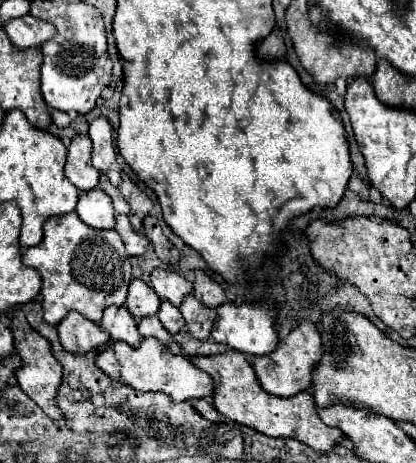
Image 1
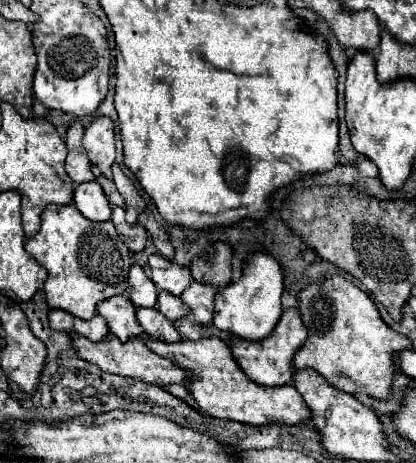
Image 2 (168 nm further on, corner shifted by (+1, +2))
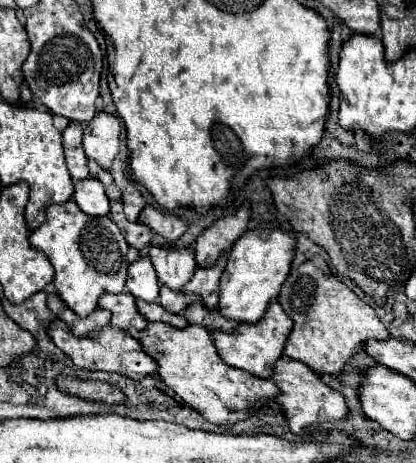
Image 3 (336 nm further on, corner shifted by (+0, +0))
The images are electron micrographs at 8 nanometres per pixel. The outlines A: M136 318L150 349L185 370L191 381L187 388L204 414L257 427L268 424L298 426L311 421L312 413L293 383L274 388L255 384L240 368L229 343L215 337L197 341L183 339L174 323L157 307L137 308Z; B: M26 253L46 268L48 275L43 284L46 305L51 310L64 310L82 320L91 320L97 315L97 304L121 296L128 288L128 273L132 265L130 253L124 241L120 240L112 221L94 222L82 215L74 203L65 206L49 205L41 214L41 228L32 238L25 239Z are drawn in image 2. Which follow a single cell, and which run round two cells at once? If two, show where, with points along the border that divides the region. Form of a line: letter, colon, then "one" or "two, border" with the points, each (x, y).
A: two, border (145, 336), (167, 343), (183, 339)
B: one

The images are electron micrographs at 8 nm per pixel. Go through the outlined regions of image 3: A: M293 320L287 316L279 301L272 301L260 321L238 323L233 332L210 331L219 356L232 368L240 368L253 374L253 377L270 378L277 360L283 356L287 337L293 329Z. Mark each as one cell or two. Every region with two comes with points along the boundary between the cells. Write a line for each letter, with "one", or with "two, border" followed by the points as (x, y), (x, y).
A: one

